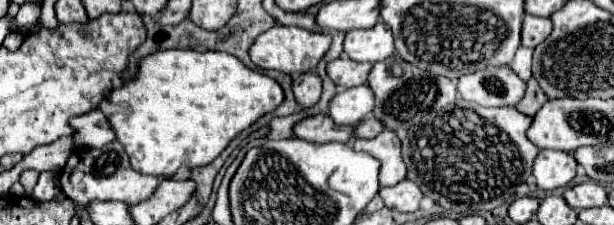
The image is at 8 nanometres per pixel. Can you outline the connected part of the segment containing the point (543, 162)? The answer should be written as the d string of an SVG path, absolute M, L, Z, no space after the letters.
M540 150L532 174L536 178L536 186L552 192L556 188L564 188L574 176L576 176L576 160L568 152L556 152L556 150Z

